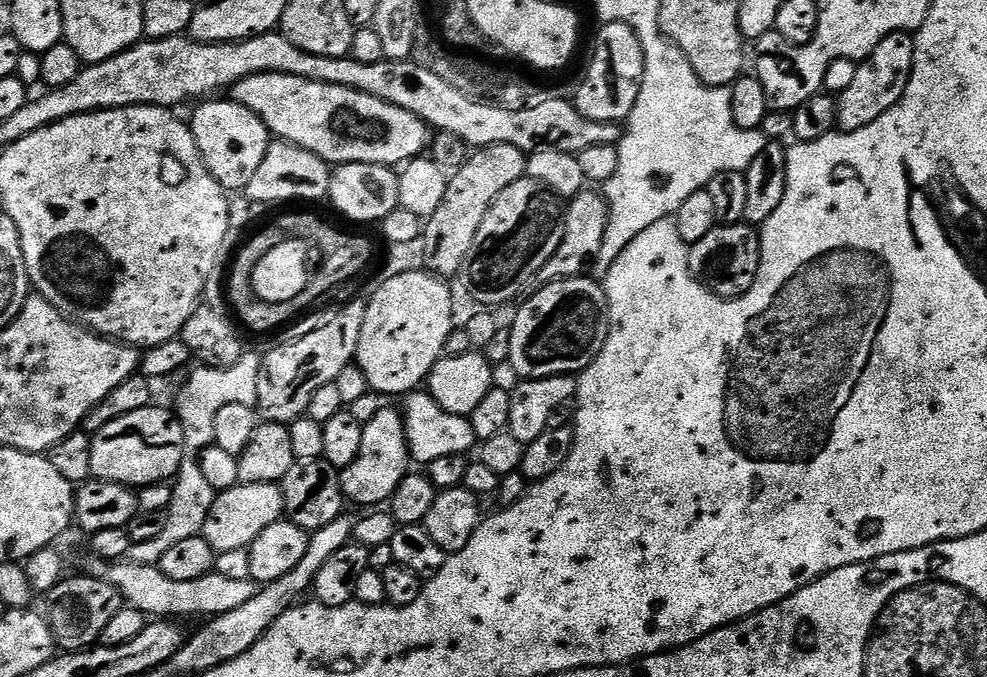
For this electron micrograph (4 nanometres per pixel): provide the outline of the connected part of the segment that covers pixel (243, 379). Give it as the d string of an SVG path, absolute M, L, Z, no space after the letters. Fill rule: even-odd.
M252 350L245 351L244 357L229 368L197 367L194 378L187 383L186 388L178 392L180 408L178 415L180 424L184 427L184 439L189 449L203 450L216 439L214 424L218 412L224 406L231 404L255 405L258 398L258 378L260 377L261 353Z

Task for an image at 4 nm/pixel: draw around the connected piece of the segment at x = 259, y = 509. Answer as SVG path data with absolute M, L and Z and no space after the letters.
M241 484L219 493L204 523L202 533L206 542L217 552L251 548L262 530L274 526L285 515L284 490L280 484Z

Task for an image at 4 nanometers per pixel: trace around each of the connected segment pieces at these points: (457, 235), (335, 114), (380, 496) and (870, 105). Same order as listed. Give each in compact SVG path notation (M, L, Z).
M492 144L473 151L463 166L451 173L442 206L423 221L422 245L427 271L441 278L456 276L459 272L461 275L490 206L494 206L498 194L502 194L506 186L514 186L514 182L525 179L527 171L528 157L518 146Z
M263 72L250 78L242 78L232 85L230 99L258 114L258 118L262 118L273 137L286 144L297 144L299 148L312 152L330 166L354 162L400 166L413 158L423 157L430 144L430 128L422 117L410 114L410 110L402 110L402 106L394 106L382 98L374 98L365 92L350 90L346 86L323 84L290 74Z
M385 406L378 410L372 421L364 425L362 436L362 450L358 452L358 458L350 467L340 473L340 481L345 497L356 504L372 504L368 506L380 506L383 502L391 501L394 490L402 482L404 476L409 475L410 451L408 448L408 433L404 428L404 418L399 411L392 406Z
M895 32L874 50L874 54L867 60L857 63L854 79L850 86L838 94L838 128L841 132L862 130L862 126L870 126L877 118L882 118L890 106L894 106L906 94L906 86L910 82L910 74L914 70L915 39L907 32Z

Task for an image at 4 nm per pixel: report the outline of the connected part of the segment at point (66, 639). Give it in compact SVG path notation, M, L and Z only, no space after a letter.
M87 574L69 575L56 589L47 593L46 600L48 625L52 627L57 645L64 652L83 652L99 645L104 631L110 626L110 620L126 604L123 594L114 586L110 586L110 582Z

